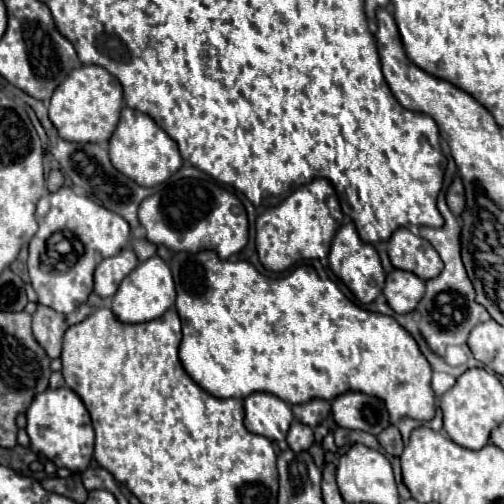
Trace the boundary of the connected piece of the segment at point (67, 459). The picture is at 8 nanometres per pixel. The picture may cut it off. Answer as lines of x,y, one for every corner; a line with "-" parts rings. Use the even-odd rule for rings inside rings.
67,385
59,389
47,387
39,393
31,407
27,409
27,433
31,437
31,451
37,455
45,455
57,467
67,467
71,471
85,471
93,457
93,427
89,413
81,401
81,397
69,389
-
39,429
45,429
43,435

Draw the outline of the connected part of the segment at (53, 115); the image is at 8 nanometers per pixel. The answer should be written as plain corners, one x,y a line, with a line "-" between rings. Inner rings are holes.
81,65
73,69
55,89
49,105
49,119
65,141
75,143
107,143
113,135
123,107
123,89
117,77
97,65

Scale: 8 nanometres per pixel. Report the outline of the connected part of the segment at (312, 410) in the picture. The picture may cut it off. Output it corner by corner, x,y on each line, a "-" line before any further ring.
311,399
307,403
293,405
293,415
295,419
301,419
301,423
309,423
311,427
319,425
331,411
329,401
325,399

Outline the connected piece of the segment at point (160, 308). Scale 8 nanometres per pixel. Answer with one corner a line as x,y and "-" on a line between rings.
151,257
139,263
119,285
117,293
113,295
111,311
117,321
121,323
147,323
161,317
167,309
175,303
175,287
173,277
169,275
169,267
161,257

